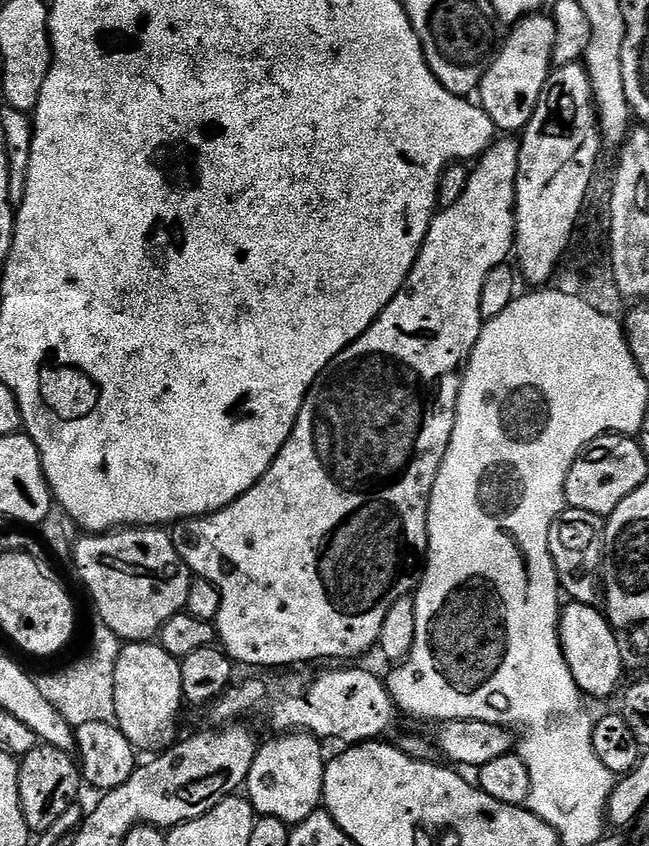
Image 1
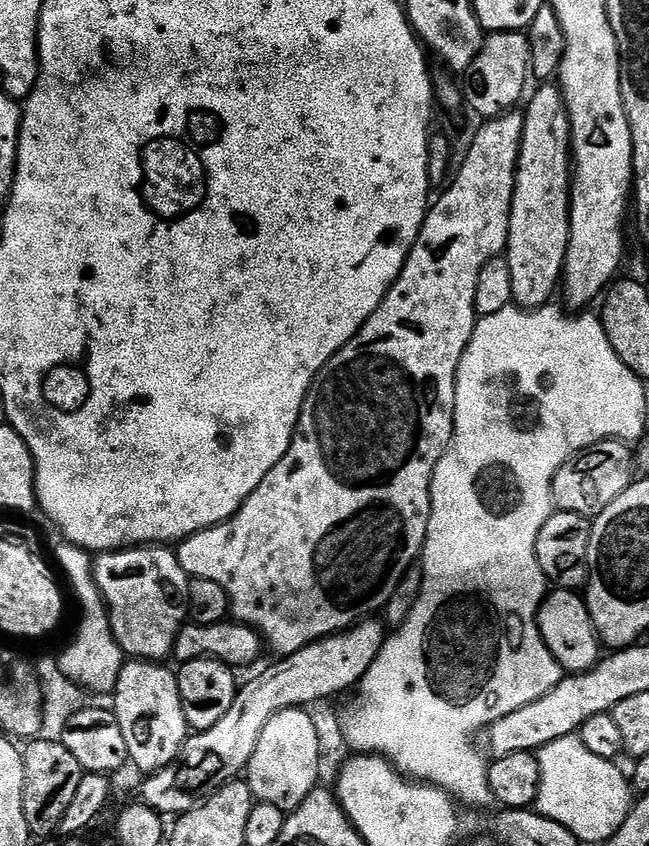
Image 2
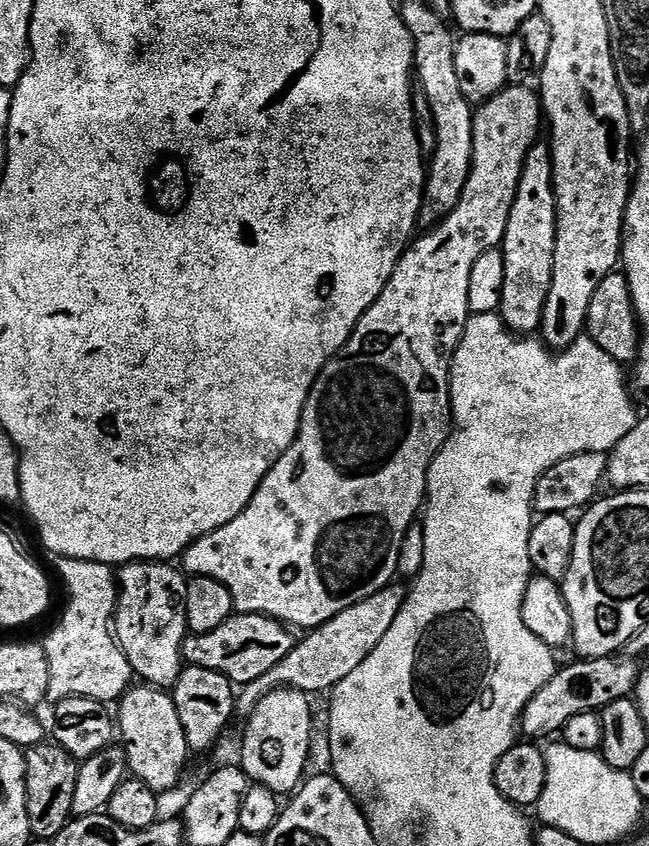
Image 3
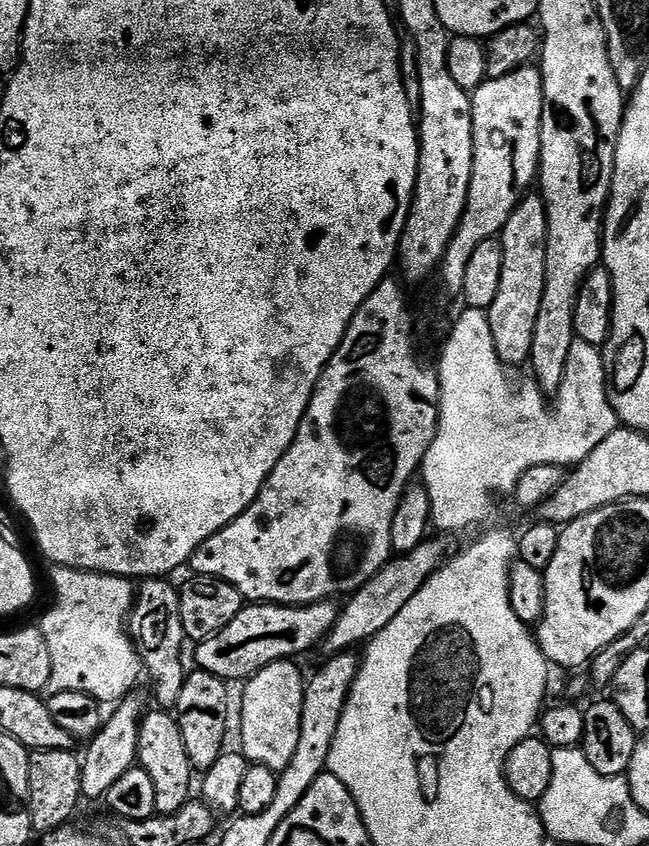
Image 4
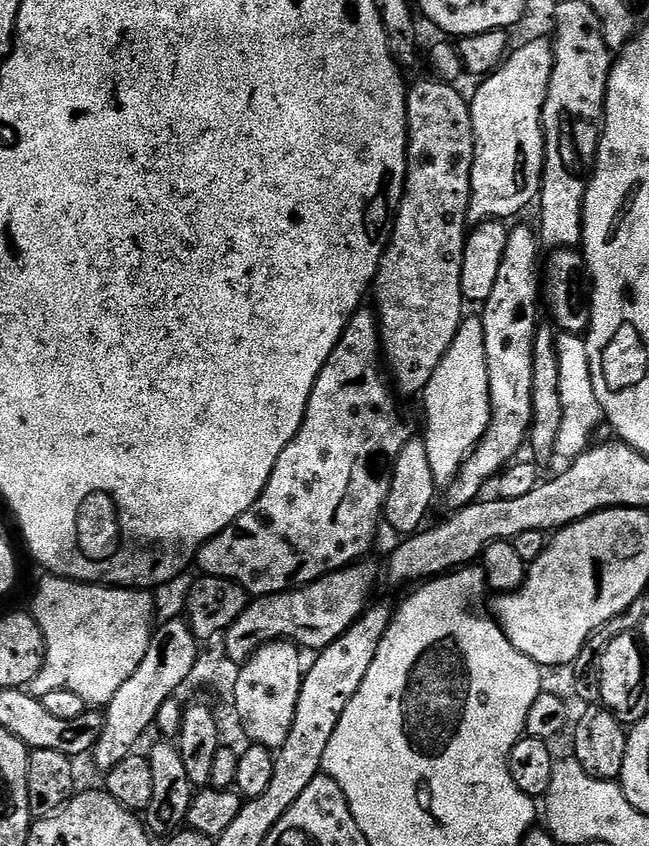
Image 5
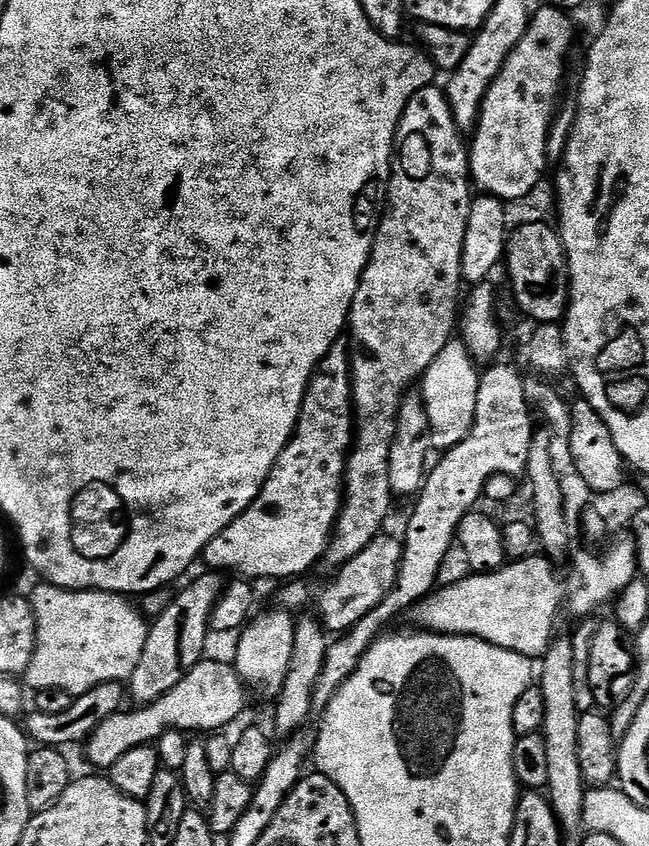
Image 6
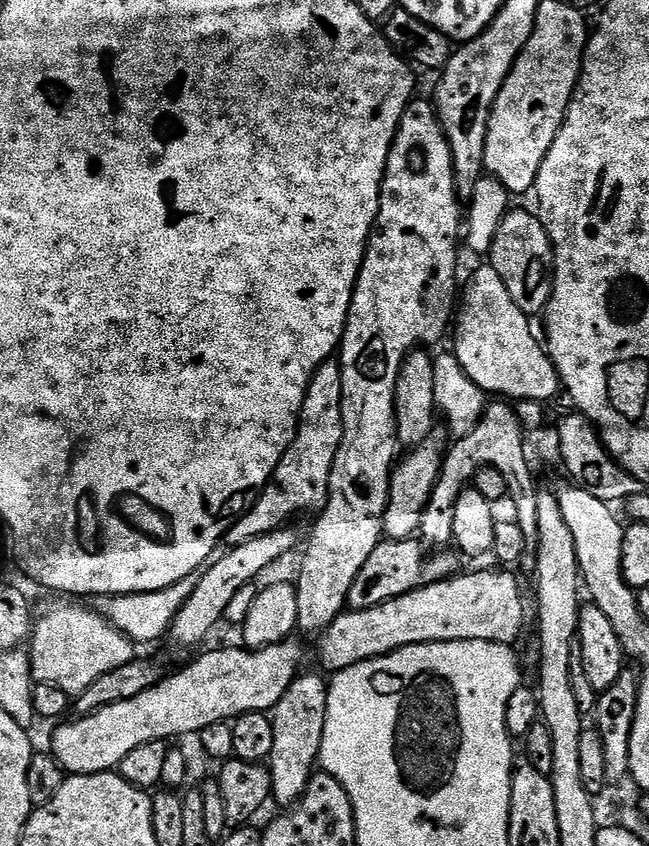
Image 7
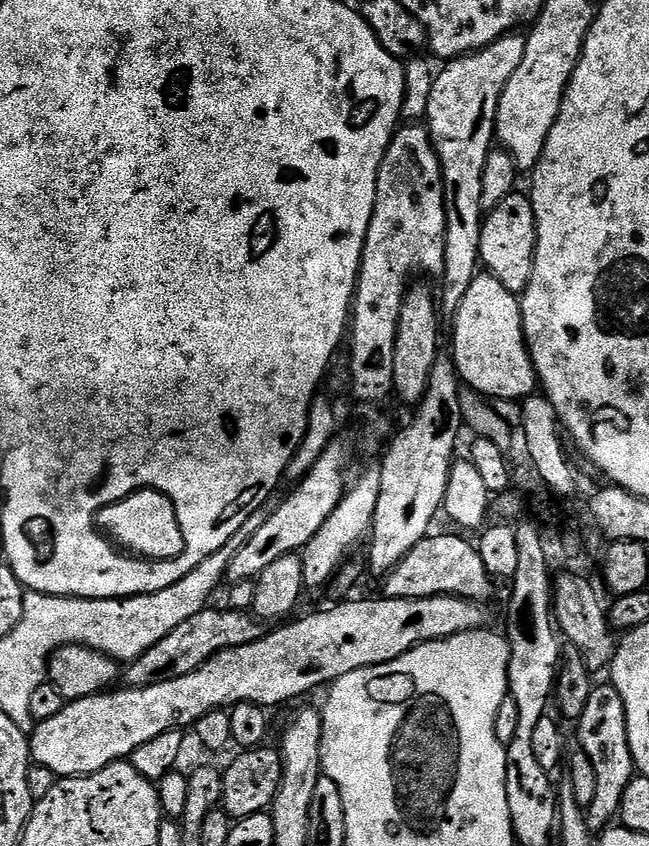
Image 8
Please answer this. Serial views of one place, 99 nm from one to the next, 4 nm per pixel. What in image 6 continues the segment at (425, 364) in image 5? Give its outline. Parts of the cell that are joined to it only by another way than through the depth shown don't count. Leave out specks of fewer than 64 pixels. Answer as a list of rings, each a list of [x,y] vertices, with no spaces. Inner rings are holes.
[[[421,86],[418,91],[412,93],[410,102],[400,119],[400,131],[398,133],[398,147],[394,153],[394,167],[392,169],[392,181],[388,187],[388,206],[384,213],[384,219],[380,222],[380,228],[376,231],[376,241],[372,247],[372,253],[368,259],[366,270],[360,279],[358,294],[354,294],[352,303],[352,315],[350,317],[350,371],[352,374],[352,403],[354,405],[354,443],[348,456],[348,471],[344,474],[344,504],[340,508],[340,517],[336,520],[336,527],[332,534],[332,542],[328,545],[328,551],[324,553],[323,563],[329,564],[332,570],[339,570],[344,564],[350,562],[375,536],[381,535],[384,523],[388,520],[388,511],[392,508],[394,497],[390,486],[390,446],[394,442],[396,433],[396,419],[400,417],[400,402],[406,393],[413,387],[412,384],[421,379],[424,371],[431,366],[434,358],[442,354],[442,350],[454,338],[458,328],[458,317],[462,312],[462,296],[460,300],[460,288],[462,289],[462,246],[466,242],[466,226],[470,222],[470,210],[474,199],[474,188],[470,183],[470,148],[466,143],[465,133],[454,122],[454,114],[450,110],[448,93],[443,87],[430,88]]]

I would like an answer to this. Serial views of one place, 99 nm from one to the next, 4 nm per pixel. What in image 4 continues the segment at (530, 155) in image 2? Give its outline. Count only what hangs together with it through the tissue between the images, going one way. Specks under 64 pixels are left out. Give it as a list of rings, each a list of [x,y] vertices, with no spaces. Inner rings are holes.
[[[538,194],[525,195],[510,214],[502,235],[502,282],[498,294],[487,308],[494,350],[505,366],[528,364],[530,342],[534,342],[534,325],[538,323],[538,306],[542,306],[542,290],[546,282],[546,206]]]

